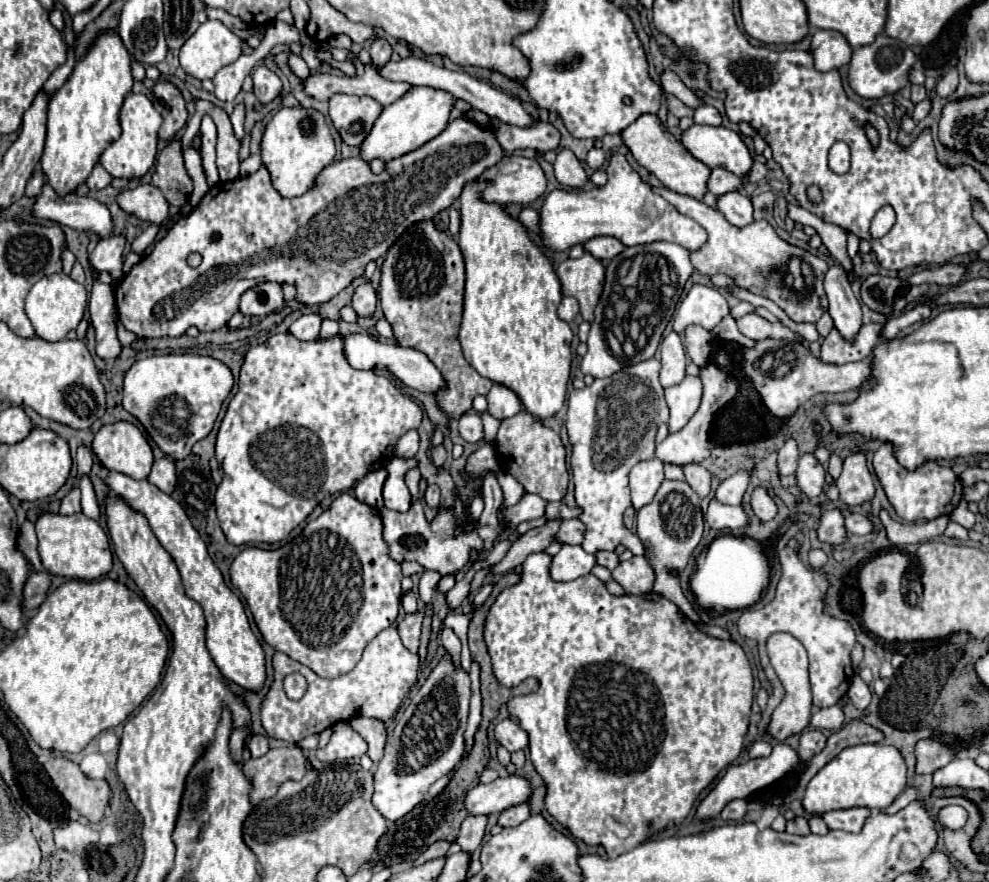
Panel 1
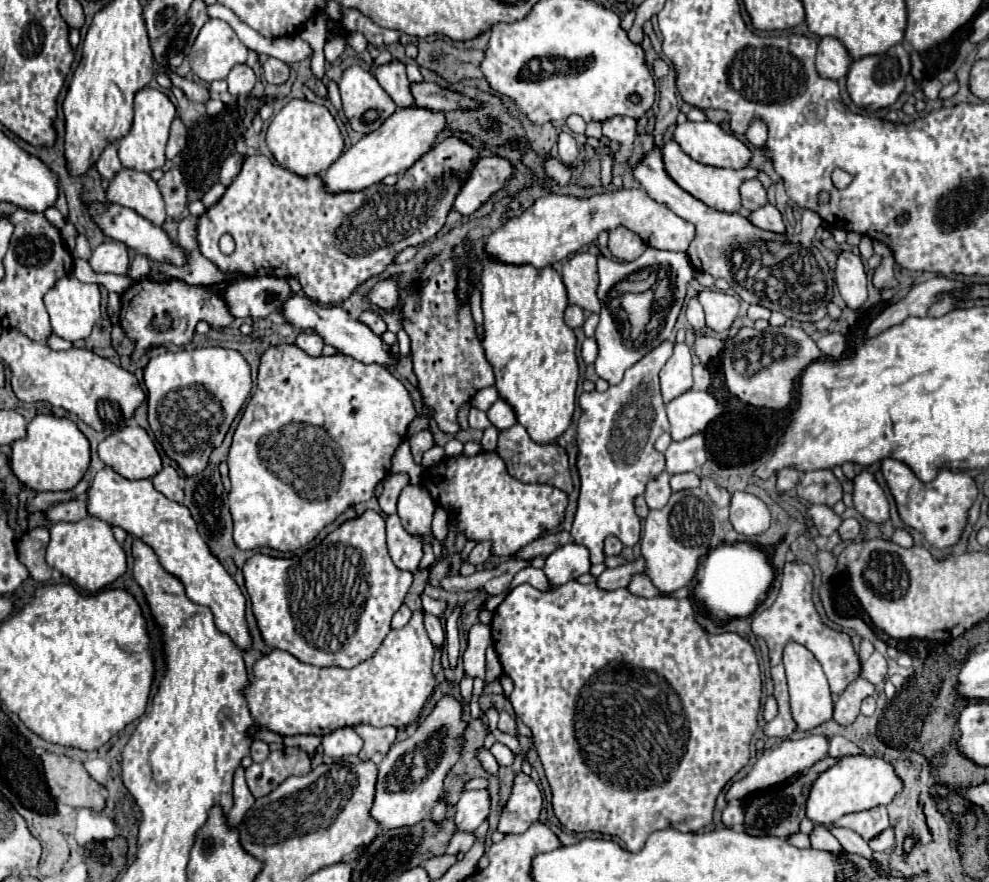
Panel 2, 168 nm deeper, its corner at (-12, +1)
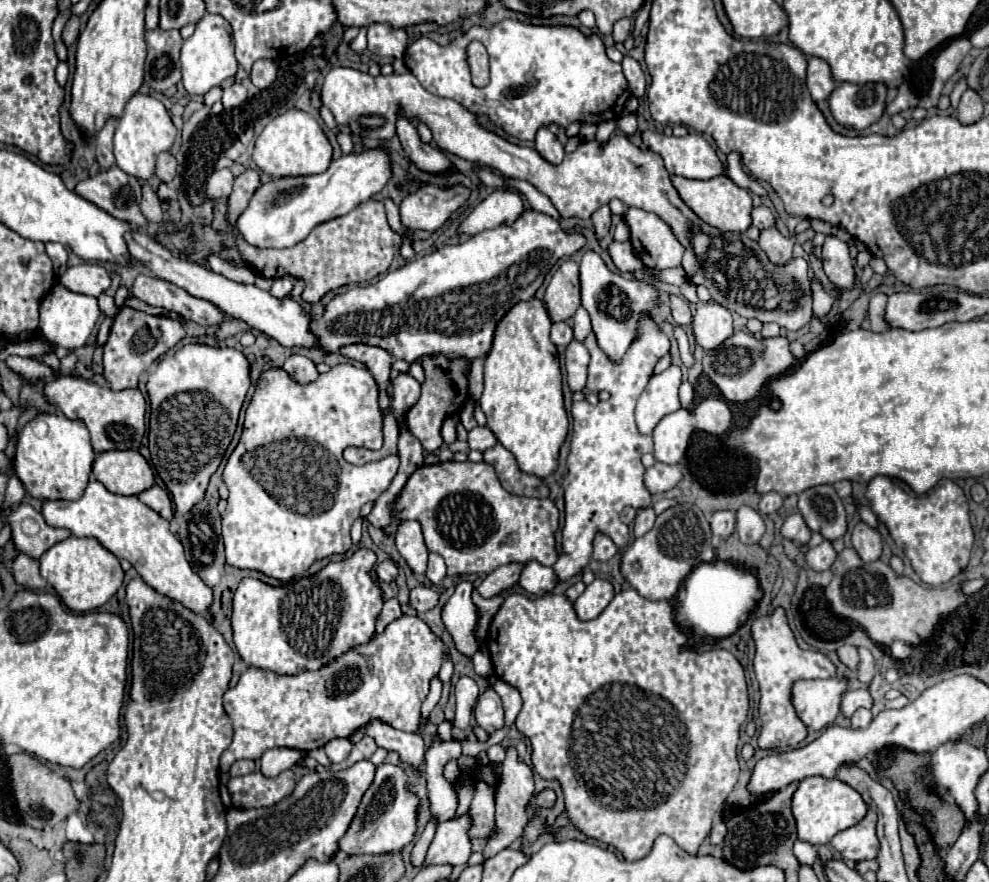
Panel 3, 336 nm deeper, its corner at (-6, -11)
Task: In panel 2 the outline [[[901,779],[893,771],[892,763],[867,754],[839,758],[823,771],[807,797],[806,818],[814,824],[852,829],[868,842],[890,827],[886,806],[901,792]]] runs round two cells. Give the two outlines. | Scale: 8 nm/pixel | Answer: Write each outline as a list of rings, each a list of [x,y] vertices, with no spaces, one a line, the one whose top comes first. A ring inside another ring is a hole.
[[[867,754],[839,758],[837,763],[823,771],[807,797],[806,818],[814,824],[831,828],[835,821],[847,814],[859,813],[879,805],[887,806],[901,792],[901,779],[893,771],[892,763]]]
[[[879,805],[859,813],[843,815],[835,821],[834,826],[852,829],[863,841],[868,842],[888,829],[890,823],[886,806]]]

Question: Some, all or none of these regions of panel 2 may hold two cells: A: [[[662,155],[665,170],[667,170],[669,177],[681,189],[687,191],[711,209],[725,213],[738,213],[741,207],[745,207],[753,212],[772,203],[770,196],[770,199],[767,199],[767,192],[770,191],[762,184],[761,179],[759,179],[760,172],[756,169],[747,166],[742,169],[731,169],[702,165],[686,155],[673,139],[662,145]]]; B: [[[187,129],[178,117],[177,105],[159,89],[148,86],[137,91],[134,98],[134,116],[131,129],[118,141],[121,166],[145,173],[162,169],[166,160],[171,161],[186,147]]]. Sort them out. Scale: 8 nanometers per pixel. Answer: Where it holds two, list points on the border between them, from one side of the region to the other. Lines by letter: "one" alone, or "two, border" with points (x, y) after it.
A: two, border (758, 177), (750, 178), (739, 188), (742, 206)
B: two, border (177, 115), (169, 127), (165, 144), (166, 159)

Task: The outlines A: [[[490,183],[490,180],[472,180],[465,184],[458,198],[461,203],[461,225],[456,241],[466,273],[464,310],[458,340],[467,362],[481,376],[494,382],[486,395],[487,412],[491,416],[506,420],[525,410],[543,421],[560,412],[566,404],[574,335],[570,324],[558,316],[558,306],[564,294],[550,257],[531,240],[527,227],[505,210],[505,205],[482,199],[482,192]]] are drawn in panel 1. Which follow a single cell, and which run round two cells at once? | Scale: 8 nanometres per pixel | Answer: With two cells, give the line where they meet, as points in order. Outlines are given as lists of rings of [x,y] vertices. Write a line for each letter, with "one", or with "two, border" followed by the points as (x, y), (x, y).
A: two, border (494, 383), (502, 383), (509, 387), (522, 403), (523, 409)

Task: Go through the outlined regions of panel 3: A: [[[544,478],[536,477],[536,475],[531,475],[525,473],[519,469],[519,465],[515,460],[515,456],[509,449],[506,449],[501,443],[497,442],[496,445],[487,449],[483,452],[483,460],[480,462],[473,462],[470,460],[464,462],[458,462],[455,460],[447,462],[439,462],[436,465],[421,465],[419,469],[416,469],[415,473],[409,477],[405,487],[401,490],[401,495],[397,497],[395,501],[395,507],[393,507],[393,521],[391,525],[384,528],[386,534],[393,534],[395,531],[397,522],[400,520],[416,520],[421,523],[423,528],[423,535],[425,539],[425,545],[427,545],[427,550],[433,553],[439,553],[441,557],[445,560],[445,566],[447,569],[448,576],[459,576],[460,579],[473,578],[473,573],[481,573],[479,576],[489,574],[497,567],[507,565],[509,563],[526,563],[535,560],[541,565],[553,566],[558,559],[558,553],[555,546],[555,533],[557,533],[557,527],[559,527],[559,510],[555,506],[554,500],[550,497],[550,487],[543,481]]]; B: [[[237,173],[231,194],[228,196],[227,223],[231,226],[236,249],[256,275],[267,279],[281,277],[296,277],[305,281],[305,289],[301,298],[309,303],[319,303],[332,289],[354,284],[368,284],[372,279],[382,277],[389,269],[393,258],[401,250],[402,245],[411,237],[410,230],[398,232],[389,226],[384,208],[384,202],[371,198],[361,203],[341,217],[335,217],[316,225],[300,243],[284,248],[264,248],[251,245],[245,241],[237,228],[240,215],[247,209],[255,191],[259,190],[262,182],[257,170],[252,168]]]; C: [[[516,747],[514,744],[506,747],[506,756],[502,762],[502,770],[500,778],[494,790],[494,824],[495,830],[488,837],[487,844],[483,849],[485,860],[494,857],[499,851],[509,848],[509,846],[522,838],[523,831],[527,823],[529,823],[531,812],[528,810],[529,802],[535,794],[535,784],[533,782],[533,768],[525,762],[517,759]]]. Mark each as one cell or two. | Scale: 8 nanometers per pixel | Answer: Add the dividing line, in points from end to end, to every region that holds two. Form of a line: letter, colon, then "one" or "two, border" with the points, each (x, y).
A: two, border (483, 460), (490, 464), (500, 484), (510, 492), (523, 496), (548, 498)
B: one
C: one

